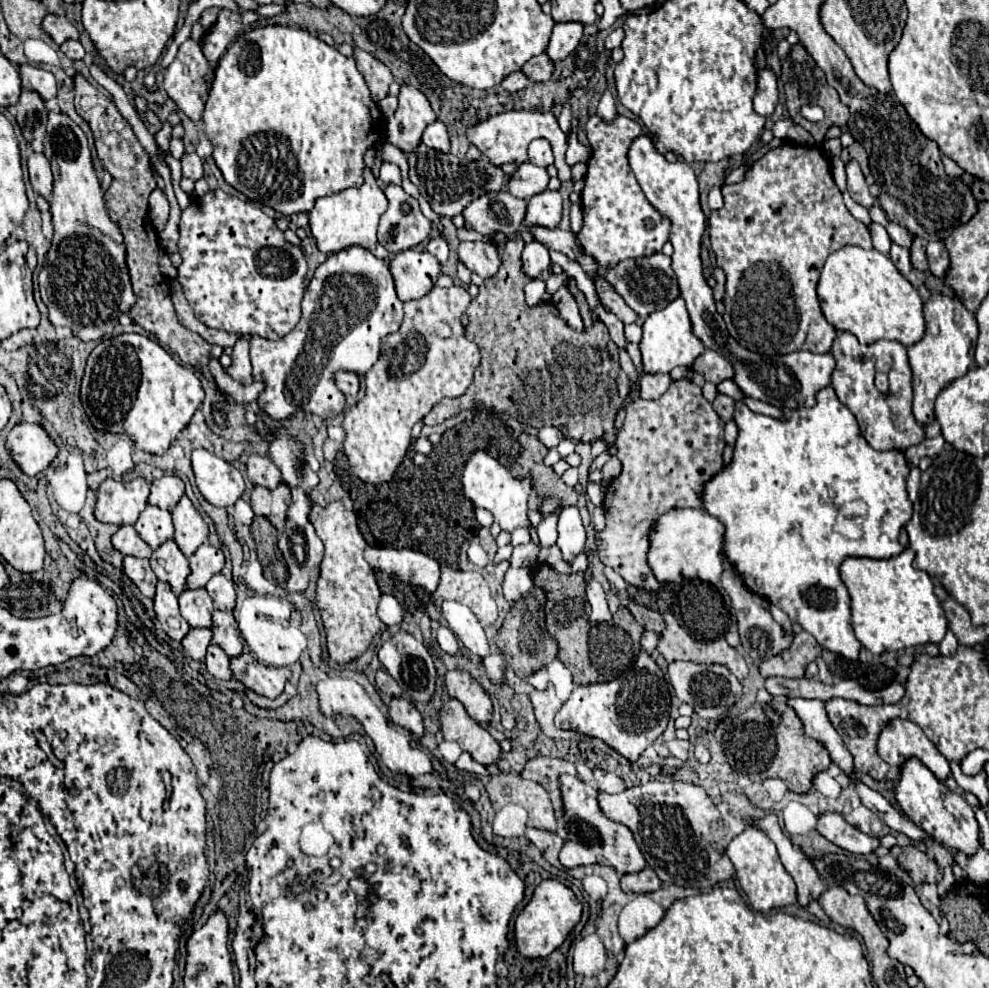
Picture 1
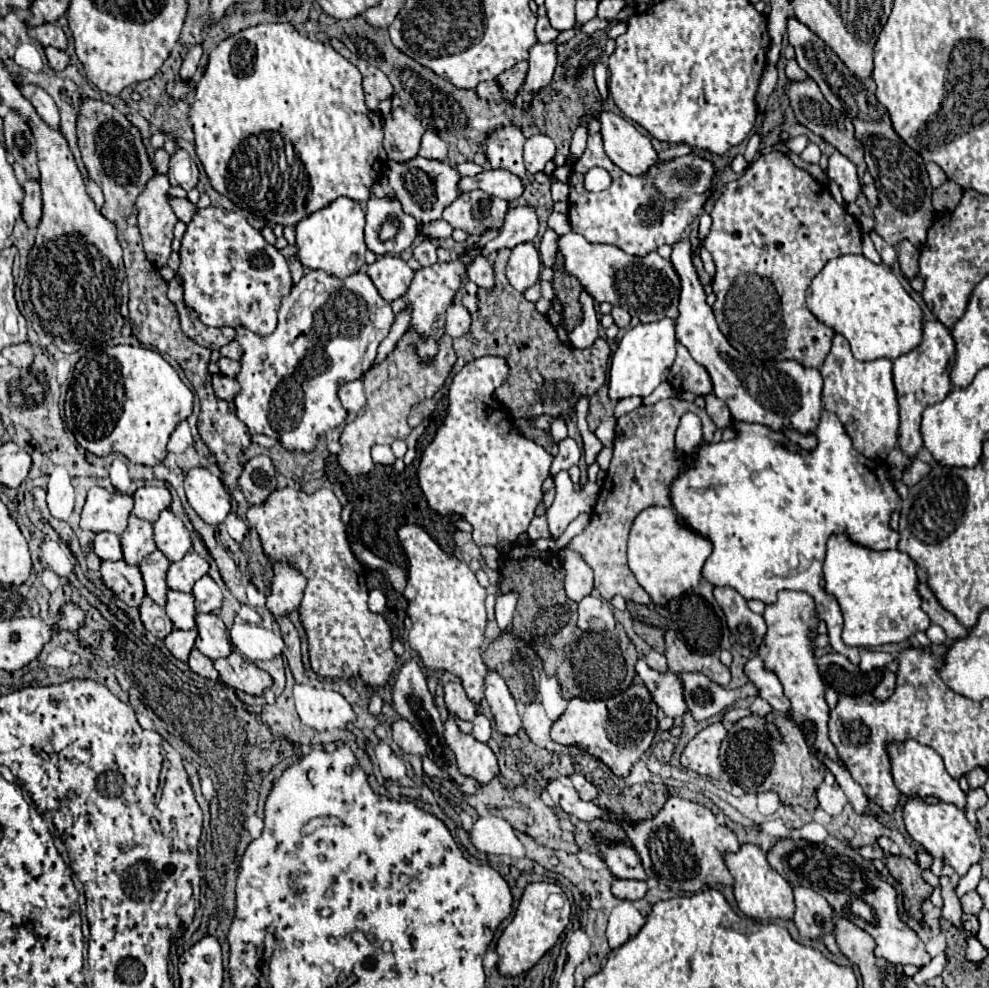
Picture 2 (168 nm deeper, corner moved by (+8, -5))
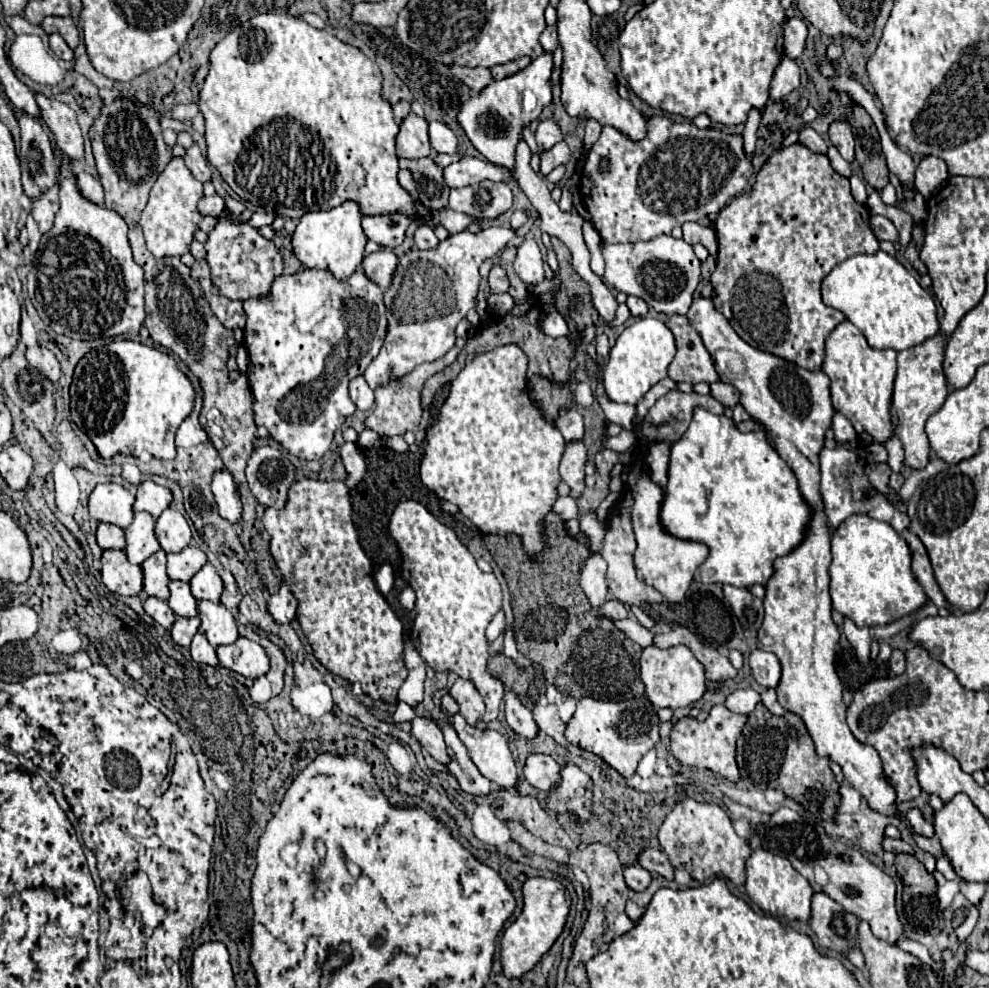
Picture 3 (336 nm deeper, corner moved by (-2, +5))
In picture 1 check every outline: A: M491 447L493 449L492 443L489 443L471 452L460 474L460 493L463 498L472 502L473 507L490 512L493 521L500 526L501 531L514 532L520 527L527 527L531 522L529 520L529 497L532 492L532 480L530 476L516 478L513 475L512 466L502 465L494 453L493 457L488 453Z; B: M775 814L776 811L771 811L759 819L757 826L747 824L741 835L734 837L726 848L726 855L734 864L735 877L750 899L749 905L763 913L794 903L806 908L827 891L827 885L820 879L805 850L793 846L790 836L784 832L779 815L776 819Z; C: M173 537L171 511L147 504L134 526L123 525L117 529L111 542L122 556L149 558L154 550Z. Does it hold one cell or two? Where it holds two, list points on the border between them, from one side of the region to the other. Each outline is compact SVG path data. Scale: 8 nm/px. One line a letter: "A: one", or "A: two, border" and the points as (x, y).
A: one
B: two, border (757, 825), (773, 842), (781, 863), (794, 881), (797, 902)
C: two, border (134, 526), (133, 529), (138, 536), (153, 551)

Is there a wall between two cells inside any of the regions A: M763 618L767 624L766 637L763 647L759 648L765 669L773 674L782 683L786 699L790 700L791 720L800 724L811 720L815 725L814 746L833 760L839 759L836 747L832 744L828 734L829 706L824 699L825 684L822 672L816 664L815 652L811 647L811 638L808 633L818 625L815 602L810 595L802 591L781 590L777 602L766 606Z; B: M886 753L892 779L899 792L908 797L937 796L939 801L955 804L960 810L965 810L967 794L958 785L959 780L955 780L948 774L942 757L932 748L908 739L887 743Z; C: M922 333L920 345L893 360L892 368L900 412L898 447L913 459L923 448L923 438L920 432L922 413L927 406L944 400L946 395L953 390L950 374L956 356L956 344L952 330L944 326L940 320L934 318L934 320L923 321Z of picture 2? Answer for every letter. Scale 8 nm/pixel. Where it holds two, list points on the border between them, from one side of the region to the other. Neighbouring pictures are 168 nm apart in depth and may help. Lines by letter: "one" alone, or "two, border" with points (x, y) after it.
A: one
B: one
C: one

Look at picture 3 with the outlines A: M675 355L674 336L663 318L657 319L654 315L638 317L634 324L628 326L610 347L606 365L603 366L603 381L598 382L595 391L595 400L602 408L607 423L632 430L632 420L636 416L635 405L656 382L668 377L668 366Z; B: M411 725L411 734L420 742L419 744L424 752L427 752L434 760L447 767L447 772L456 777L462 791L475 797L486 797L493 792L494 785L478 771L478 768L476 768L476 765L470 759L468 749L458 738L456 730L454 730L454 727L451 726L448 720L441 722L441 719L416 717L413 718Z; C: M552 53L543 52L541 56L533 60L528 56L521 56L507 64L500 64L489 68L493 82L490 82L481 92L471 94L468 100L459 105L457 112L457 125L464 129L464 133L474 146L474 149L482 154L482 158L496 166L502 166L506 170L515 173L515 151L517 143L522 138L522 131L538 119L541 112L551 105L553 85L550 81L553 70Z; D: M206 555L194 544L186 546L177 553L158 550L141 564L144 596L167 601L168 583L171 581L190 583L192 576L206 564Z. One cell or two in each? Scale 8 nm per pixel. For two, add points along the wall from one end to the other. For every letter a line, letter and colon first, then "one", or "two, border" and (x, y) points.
A: two, border (603, 381), (604, 392), (612, 401), (634, 405)
B: two, border (437, 720), (436, 724), (443, 734), (449, 757), (447, 766)
C: two, border (532, 60), (518, 71), (501, 79), (493, 80)
D: two, border (167, 553), (166, 573), (171, 580)

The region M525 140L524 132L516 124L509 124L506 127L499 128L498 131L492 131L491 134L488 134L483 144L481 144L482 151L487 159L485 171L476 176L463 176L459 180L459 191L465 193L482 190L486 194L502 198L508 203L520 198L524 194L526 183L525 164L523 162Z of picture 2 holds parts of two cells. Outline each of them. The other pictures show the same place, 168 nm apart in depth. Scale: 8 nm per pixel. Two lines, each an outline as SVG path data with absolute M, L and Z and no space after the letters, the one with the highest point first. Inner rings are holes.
M509 124L499 128L498 131L492 131L481 144L487 159L486 166L489 169L513 172L520 179L526 180L523 162L525 140L524 132L516 124Z
M486 167L484 172L476 176L463 176L459 180L459 191L465 193L482 190L510 203L524 194L525 183L526 180L520 179L513 172Z

